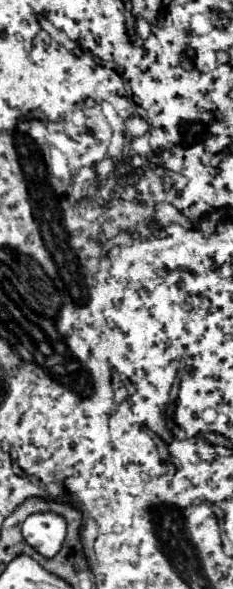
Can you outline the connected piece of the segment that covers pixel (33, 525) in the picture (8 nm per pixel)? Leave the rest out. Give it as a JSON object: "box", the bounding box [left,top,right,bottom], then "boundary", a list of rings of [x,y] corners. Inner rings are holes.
{"box":[23,513,65,557],"boundary":[[[33,513],[23,523],[25,541],[45,557],[53,557],[65,539],[65,517],[59,513]]]}

